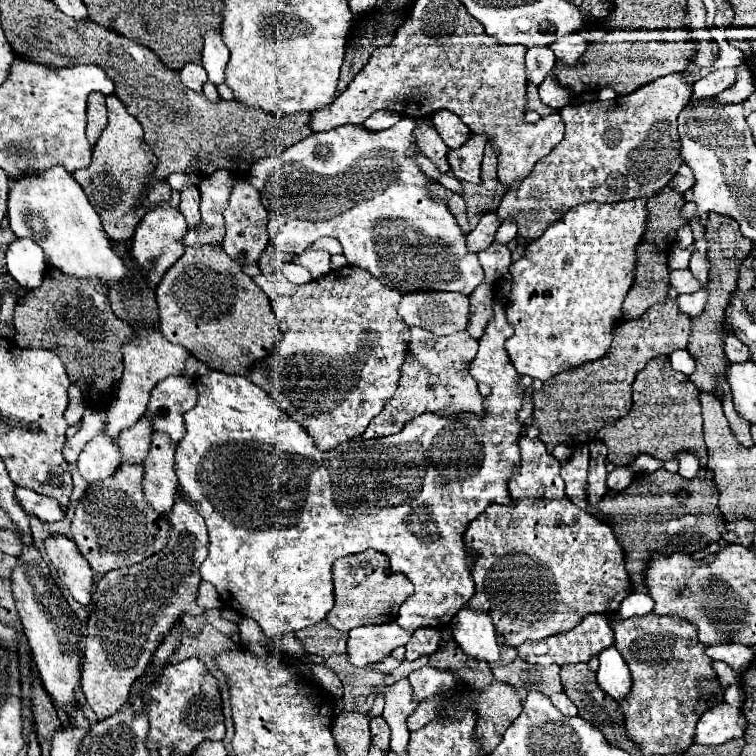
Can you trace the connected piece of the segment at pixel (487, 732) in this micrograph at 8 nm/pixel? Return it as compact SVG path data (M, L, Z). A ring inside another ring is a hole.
M450 639L448 643L444 643L434 655L430 655L430 665L436 665L440 669L454 669L454 673L468 685L472 687L472 695L464 699L466 707L472 707L476 713L478 713L478 723L476 723L476 737L478 741L482 743L484 751L486 753L492 753L496 749L496 745L502 741L502 735L504 731L514 723L514 719L520 715L522 711L522 701L520 701L520 695L518 691L504 683L504 681L498 681L488 663L486 661L476 661L472 657L468 657L458 645L454 639Z

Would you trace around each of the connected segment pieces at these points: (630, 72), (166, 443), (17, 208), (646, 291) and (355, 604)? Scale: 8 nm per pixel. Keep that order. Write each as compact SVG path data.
M691 42L592 43L582 59L582 65L576 69L560 65L556 75L560 77L558 81L572 89L574 95L584 91L598 91L600 87L610 87L618 95L626 95L634 93L642 85L648 85L650 81L656 81L658 77L670 73L686 73L686 67L692 61L696 49Z
M154 433L144 461L144 495L160 515L168 515L174 505L174 493L178 487L174 455L176 443L168 439L168 433Z
M62 165L14 179L8 191L8 219L16 237L30 237L44 249L50 267L58 267L66 275L96 277L106 285L120 285L124 293L130 289L128 281L124 281L130 279L130 273L124 261L110 249L100 217L82 187Z
M642 243L638 247L636 281L624 301L624 319L642 317L654 303L664 301L668 295L668 263L666 251L660 251L654 243Z
M364 551L358 555L340 557L334 563L334 609L328 615L328 623L346 633L360 625L380 625L396 619L400 605L414 591L410 579L404 573L392 571L388 557L380 551Z

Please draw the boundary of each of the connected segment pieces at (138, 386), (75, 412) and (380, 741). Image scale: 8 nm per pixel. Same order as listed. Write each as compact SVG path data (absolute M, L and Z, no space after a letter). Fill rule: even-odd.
M140 323L140 329L134 331L132 341L124 343L124 349L122 349L122 361L124 361L122 381L120 381L120 385L118 385L118 389L110 401L108 413L106 413L108 415L106 427L108 427L108 433L112 439L118 439L122 429L132 427L146 413L150 391L156 387L158 381L162 381L168 375L186 375L184 363L188 357L190 357L190 353L184 347L180 347L176 343L168 343L164 339L158 325L150 327L146 323Z
M70 385L68 397L70 397L70 405L66 409L66 421L68 421L68 425L74 425L82 419L82 413L84 413L86 407L84 407L84 401L82 401L82 393L76 385Z
M375 717L370 721L370 731L371 731L371 742L372 745L376 745L382 753L388 753L390 747L390 727L388 723L382 717Z

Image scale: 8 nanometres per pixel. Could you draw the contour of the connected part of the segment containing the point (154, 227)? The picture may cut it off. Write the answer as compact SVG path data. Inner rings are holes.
M154 207L146 213L146 217L140 219L134 237L130 241L130 255L138 263L142 271L146 271L148 287L156 289L168 267L172 267L180 255L184 255L184 233L186 233L186 221L184 215L174 207Z

